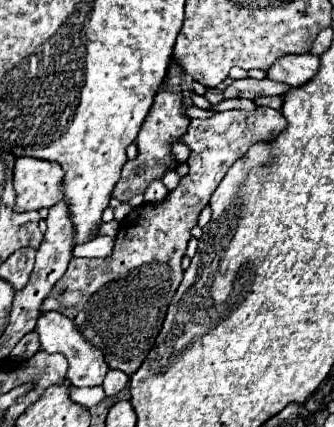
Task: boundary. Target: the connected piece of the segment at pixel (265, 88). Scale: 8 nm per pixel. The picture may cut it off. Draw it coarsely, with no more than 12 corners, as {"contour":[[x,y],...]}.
{"contour":[[269,78],[233,80],[225,98],[285,94],[291,86]]}

